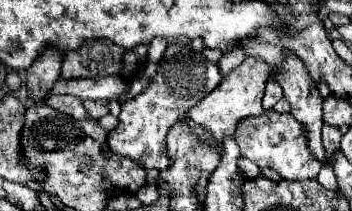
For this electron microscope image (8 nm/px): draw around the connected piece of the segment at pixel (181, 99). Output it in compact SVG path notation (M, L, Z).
M169 44L149 88L139 96L135 96L133 100L125 100L121 104L119 126L109 132L111 150L115 154L141 162L145 168L157 168L157 170L167 168L169 158L167 158L165 136L171 124L175 124L191 106L195 106L201 98L205 98L219 82L221 74L217 64L209 62L203 54L193 52L189 44Z

